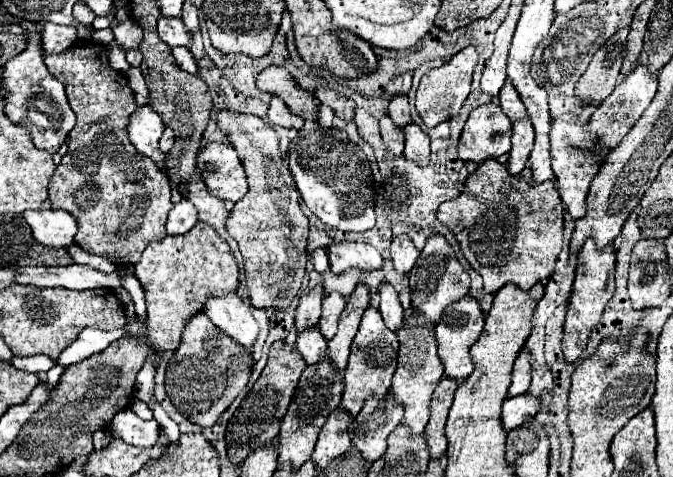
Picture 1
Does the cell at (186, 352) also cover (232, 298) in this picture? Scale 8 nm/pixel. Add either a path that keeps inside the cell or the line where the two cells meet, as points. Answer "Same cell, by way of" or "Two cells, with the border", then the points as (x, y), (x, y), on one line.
Two cells, with the border (203, 311), (209, 316), (213, 325), (221, 328), (221, 331), (224, 331), (231, 339), (234, 339), (234, 342), (240, 343), (243, 347), (251, 350)

